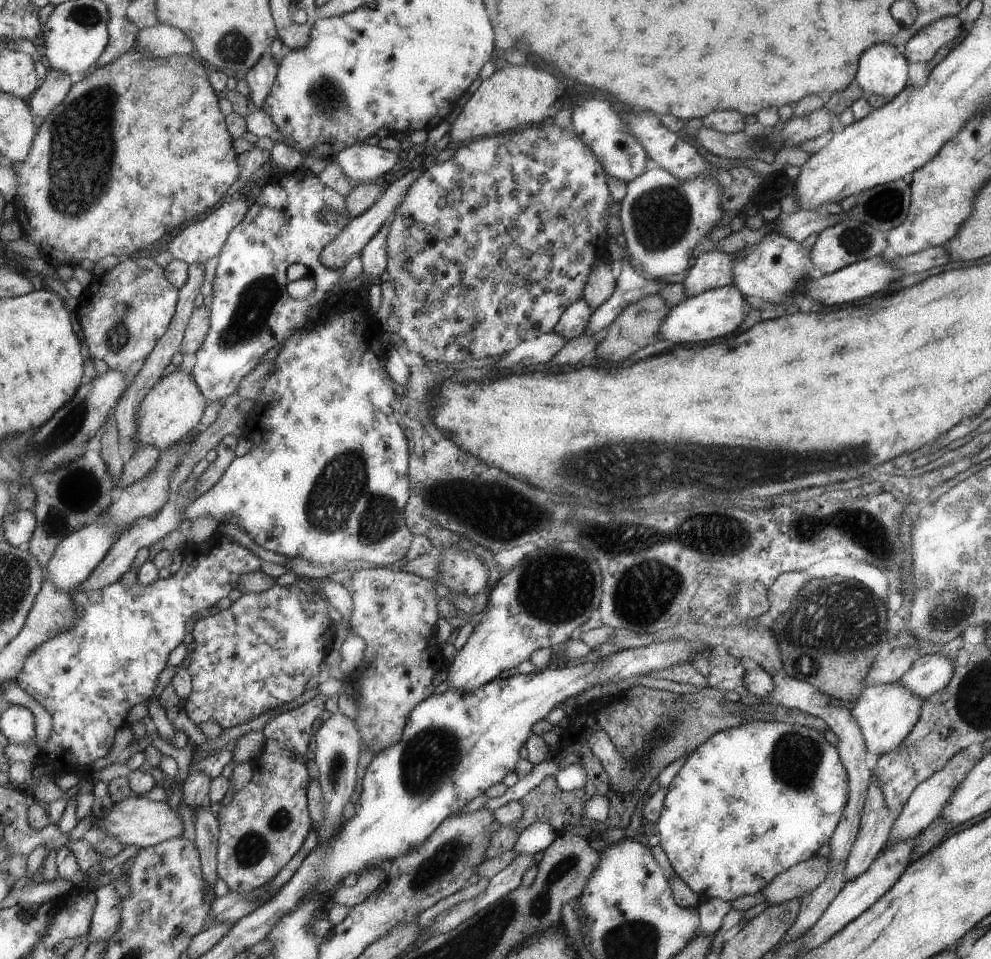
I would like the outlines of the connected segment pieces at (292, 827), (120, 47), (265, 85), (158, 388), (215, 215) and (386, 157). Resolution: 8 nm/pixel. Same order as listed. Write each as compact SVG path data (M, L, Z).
M317 694L270 720L271 738L267 739L263 754L251 762L254 770L251 782L237 791L227 808L219 812L218 875L226 881L230 891L248 893L263 887L272 878L279 878L283 866L287 866L287 862L303 850L303 842L311 838L311 830L315 830L311 822L311 738L315 738L318 722L326 715L323 707L326 699Z
M127 16L111 17L108 30L110 32L110 44L98 58L97 64L89 74L93 74L99 67L117 60L122 54L129 52L134 48L140 28Z
M269 52L265 53L251 70L246 73L246 79L251 85L250 98L259 109L271 92L271 83L274 81L278 62Z
M181 368L164 376L143 400L137 413L138 440L145 446L153 446L160 451L169 449L181 441L188 433L201 425L209 401L195 382L192 372L185 374Z
M245 196L233 202L227 200L218 205L208 216L196 219L191 225L183 229L169 244L168 249L173 253L175 259L181 259L190 265L204 265L213 256L221 254L223 246L226 245L231 231L239 226L239 223L246 217L251 203Z
M359 143L343 149L333 160L347 178L366 183L391 170L399 160L397 153L398 151L388 151L377 145Z

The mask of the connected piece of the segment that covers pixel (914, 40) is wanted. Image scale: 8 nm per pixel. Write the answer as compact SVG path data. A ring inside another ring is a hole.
M947 15L919 29L905 45L903 54L912 63L929 62L941 48L947 48L961 32L961 22L955 15Z

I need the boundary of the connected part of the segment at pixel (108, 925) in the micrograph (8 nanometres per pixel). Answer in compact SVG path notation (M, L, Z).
M113 881L95 890L98 903L90 926L90 942L111 940L122 925L122 897Z

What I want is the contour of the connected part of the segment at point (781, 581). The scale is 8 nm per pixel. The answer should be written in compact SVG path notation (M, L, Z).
M800 570L781 574L769 588L769 607L777 610L779 614L787 610L791 600L797 596L797 592L803 588L803 584L809 578Z

